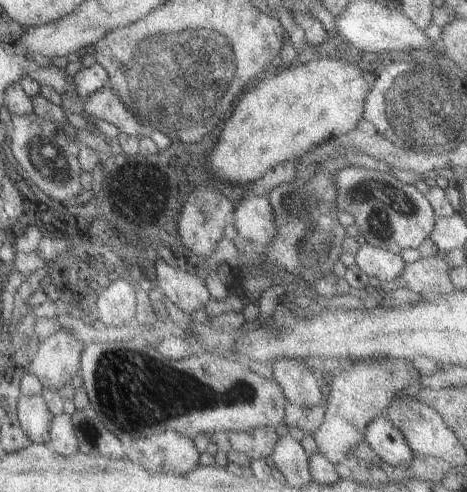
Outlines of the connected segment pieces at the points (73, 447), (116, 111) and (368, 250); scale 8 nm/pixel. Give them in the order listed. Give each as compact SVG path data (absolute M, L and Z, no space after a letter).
M62 411L61 414L51 417L49 440L44 445L49 449L49 452L63 456L73 456L78 451L78 442L68 414Z
M107 86L95 90L91 94L88 94L81 101L83 110L93 118L99 118L113 124L119 132L125 132L131 136L137 137L145 135L147 129L142 127L137 122L137 117L131 114L123 104L121 100L117 98L117 94Z
M367 242L359 246L355 252L355 265L359 267L369 279L374 278L379 281L391 281L395 279L404 266L404 261L398 254L372 246Z

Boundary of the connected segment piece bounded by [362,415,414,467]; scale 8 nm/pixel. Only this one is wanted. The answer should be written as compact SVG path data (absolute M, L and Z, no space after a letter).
M381 415L365 426L362 441L367 443L381 461L395 467L409 465L414 457L399 430Z

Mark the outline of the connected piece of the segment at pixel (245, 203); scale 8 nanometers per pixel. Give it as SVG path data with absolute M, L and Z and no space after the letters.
M244 196L235 204L232 221L237 235L245 241L265 245L274 236L272 209L265 196Z

